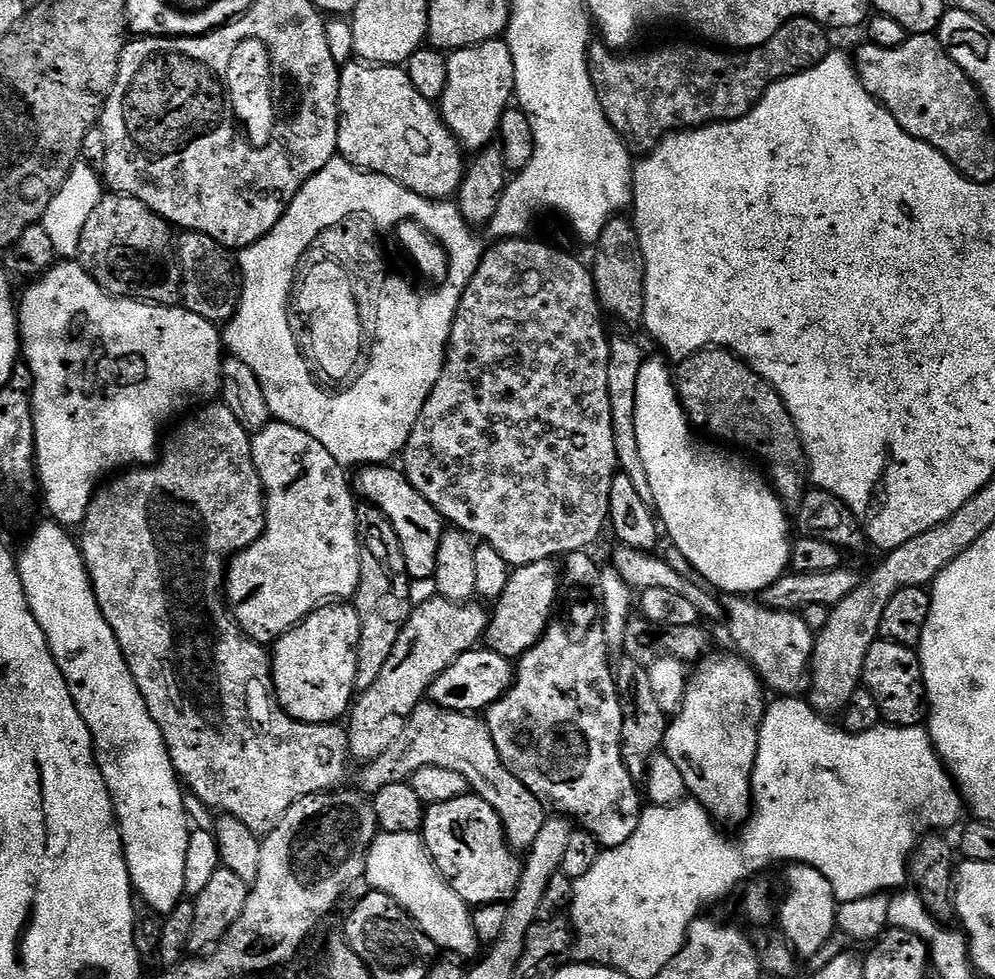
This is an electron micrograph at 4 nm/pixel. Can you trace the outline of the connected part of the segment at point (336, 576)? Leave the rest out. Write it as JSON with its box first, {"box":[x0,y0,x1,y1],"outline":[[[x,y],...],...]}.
{"box":[226,422,360,645],"outline":[[[269,422],[252,436],[252,457],[264,483],[264,532],[226,564],[226,603],[238,626],[254,642],[275,645],[311,612],[329,602],[355,597],[360,577],[360,547],[356,541],[356,505],[350,476],[306,430]]]}

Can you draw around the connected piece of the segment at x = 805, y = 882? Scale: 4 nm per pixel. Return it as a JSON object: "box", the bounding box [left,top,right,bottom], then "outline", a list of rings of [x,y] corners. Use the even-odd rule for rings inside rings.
{"box":[778,863,838,958],"outline":[[[793,863],[788,872],[788,893],[778,904],[778,920],[785,941],[794,949],[797,957],[807,958],[818,953],[837,931],[836,914],[838,901],[830,882],[822,878],[818,870],[807,864]]]}

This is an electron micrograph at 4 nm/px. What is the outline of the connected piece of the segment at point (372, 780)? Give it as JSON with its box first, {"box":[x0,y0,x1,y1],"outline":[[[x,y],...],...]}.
{"box":[359,702,546,854],"outline":[[[421,702],[406,722],[406,730],[402,730],[398,742],[361,767],[364,769],[360,772],[359,791],[371,798],[378,790],[382,790],[382,786],[411,781],[412,775],[422,770],[422,766],[458,770],[458,774],[468,780],[471,791],[494,806],[504,827],[504,837],[513,853],[524,854],[530,846],[534,846],[546,819],[546,805],[530,794],[530,790],[526,790],[526,786],[522,786],[522,782],[518,782],[510,770],[506,770],[488,725],[479,715],[447,712],[434,703]]]}

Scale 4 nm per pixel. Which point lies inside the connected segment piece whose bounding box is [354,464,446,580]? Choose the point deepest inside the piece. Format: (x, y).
(420, 528)

